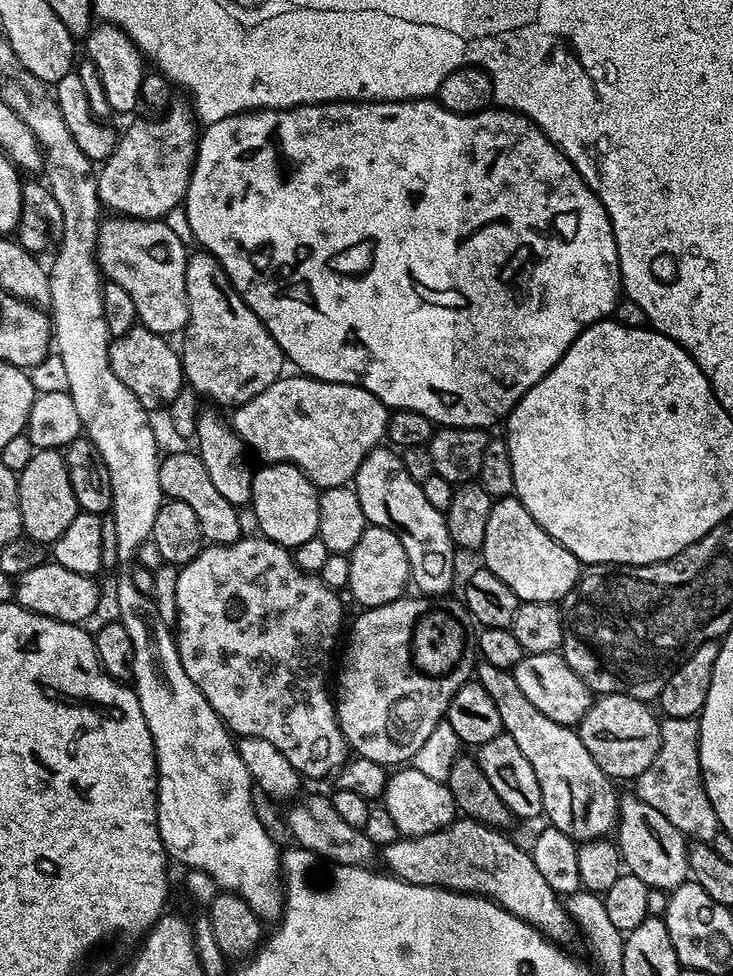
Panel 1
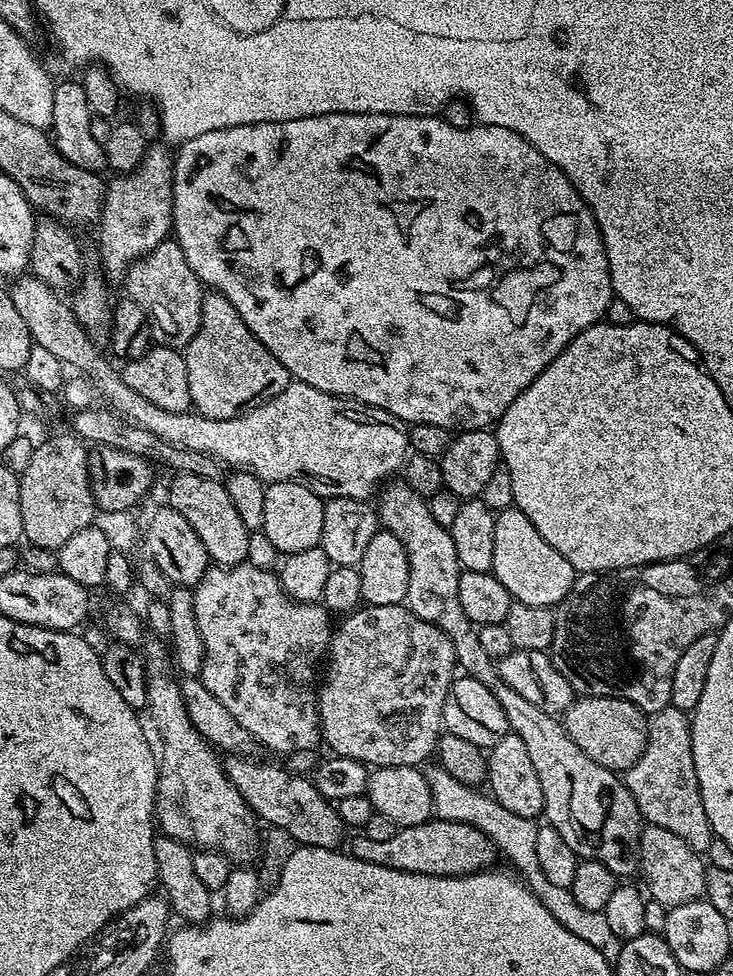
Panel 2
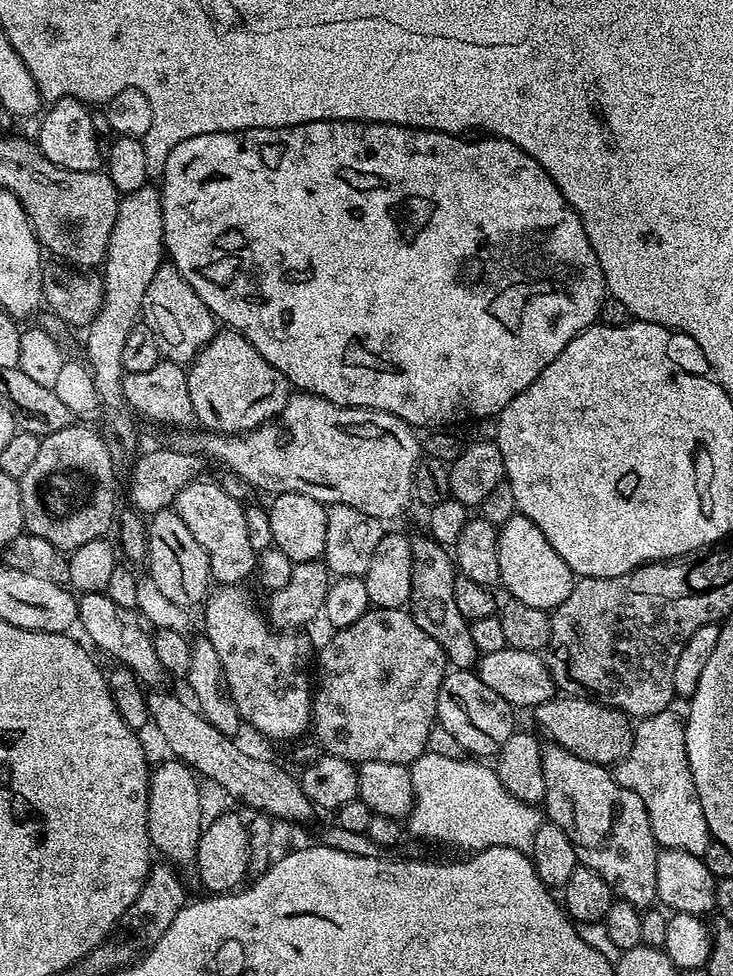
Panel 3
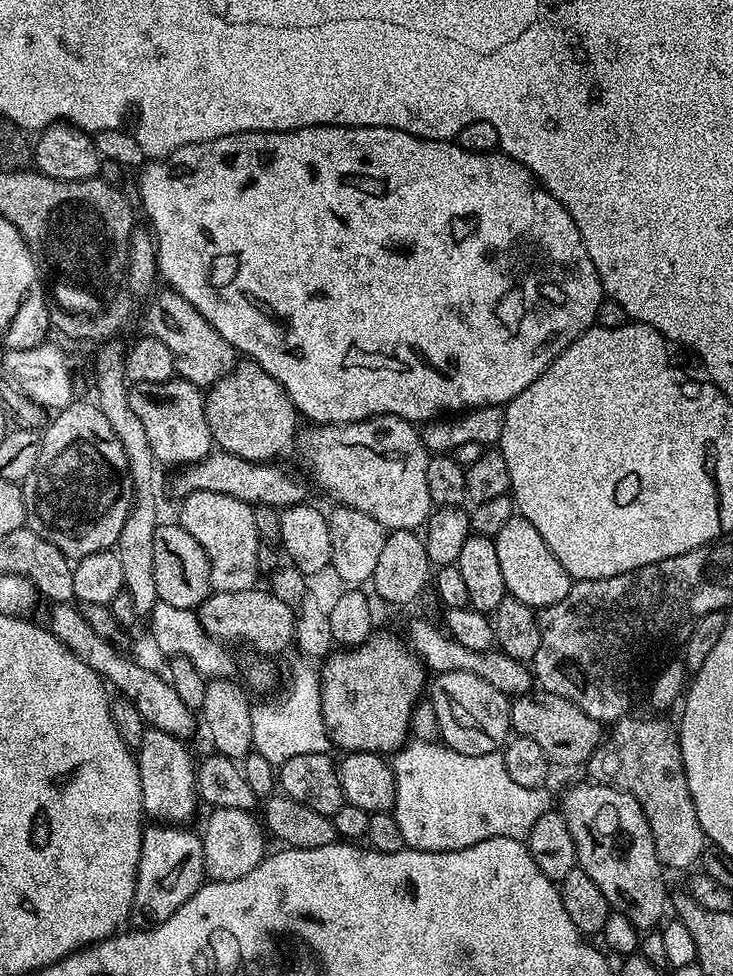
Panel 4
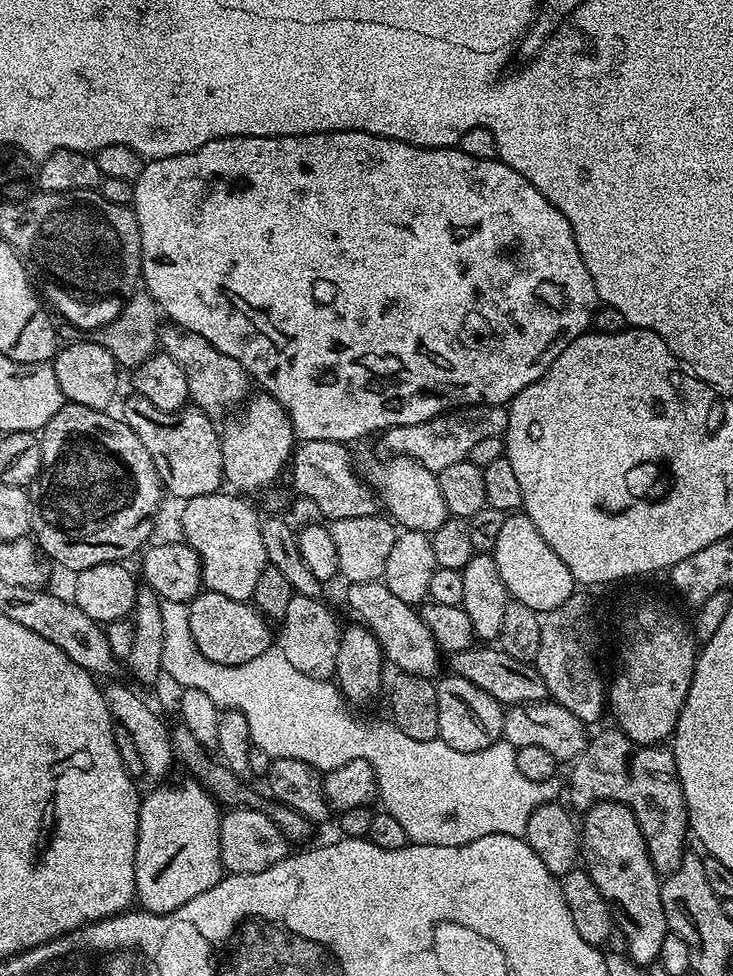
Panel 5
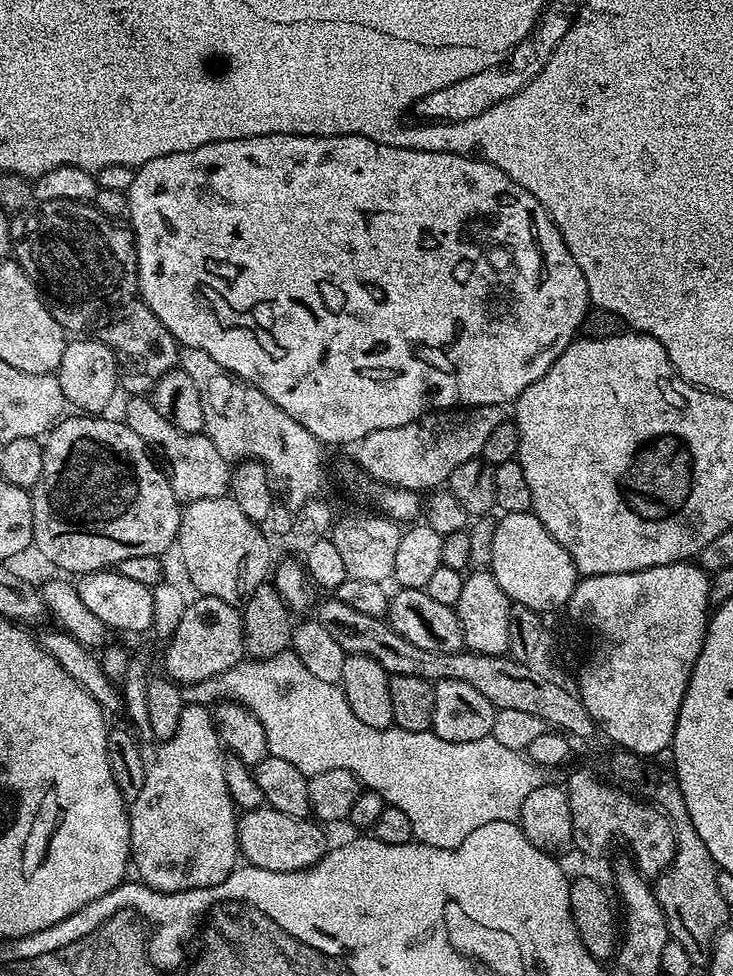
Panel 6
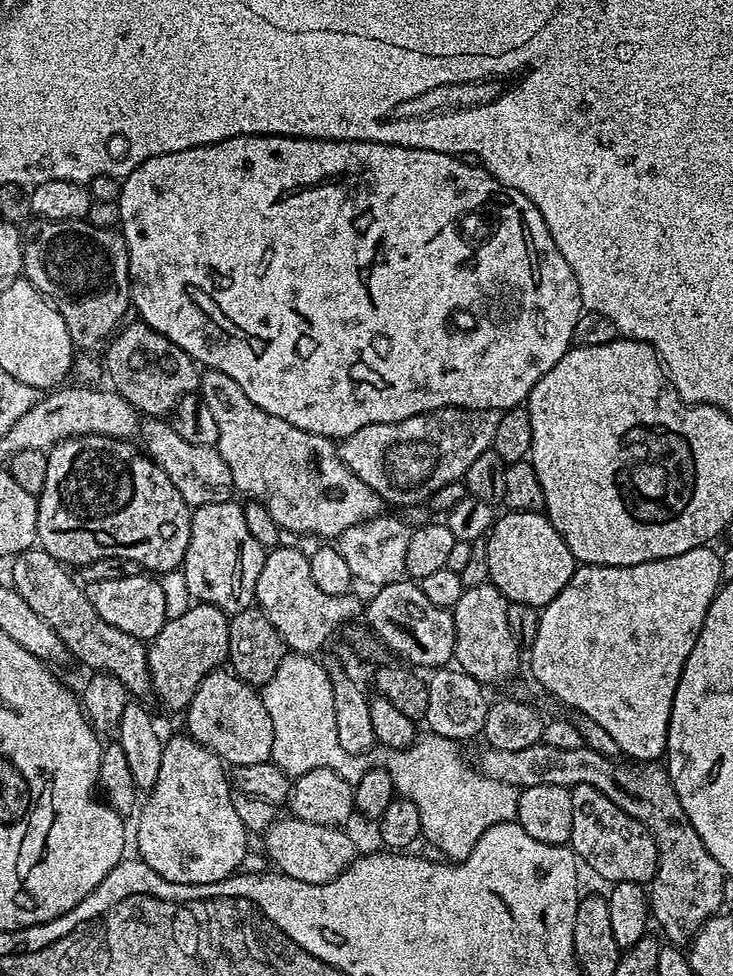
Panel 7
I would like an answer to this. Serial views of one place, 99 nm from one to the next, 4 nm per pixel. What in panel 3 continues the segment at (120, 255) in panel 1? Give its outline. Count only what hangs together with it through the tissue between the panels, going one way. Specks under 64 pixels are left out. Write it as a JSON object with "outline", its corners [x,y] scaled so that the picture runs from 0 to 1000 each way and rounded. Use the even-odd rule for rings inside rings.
{"outline":[[[232,268],[220,269],[205,293],[199,293],[194,328],[202,331],[213,347],[211,360],[225,370],[247,375],[261,373],[297,339],[297,329],[289,319],[276,309],[276,305],[270,305],[270,301],[265,301],[265,293],[259,293],[259,289],[254,289],[254,285],[248,285]]]}

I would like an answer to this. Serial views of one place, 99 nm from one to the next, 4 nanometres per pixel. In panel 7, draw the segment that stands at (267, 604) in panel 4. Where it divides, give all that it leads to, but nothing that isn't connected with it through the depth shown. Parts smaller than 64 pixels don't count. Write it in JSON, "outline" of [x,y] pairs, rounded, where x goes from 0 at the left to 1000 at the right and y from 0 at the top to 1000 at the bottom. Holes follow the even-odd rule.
{"outline":[[[263,618],[243,633],[228,635],[201,661],[211,716],[229,725],[255,726],[270,703],[310,677],[314,662],[312,628],[285,619]]]}

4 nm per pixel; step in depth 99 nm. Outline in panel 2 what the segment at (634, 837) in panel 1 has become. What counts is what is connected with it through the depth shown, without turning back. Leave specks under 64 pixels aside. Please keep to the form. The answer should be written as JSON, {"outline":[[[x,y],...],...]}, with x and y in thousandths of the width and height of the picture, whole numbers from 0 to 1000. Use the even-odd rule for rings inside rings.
{"outline":[[[880,843],[873,849],[870,866],[870,889],[884,901],[881,914],[888,921],[903,924],[913,931],[960,918],[962,882],[956,874],[947,873],[925,855],[914,855],[914,850],[903,850],[903,846]]]}

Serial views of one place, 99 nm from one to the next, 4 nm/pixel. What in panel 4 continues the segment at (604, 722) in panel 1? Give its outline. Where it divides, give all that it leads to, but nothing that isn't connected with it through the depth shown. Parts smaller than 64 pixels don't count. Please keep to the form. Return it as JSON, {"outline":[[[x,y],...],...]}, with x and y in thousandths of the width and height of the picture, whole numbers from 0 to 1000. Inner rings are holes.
{"outline":[[[727,707],[715,713],[703,714],[697,722],[698,750],[704,754],[726,757],[754,784],[771,783],[775,787],[783,786],[784,783],[801,784],[819,762],[821,743],[810,736],[805,736],[805,732],[794,732],[794,727],[783,723],[783,719],[761,711]]]}

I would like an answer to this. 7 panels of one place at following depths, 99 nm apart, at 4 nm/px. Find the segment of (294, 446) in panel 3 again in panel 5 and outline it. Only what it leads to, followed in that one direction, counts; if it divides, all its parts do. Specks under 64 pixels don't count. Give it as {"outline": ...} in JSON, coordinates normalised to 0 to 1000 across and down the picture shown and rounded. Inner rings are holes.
{"outline":[[[535,467],[525,475],[508,471],[502,481],[495,481],[494,487],[517,508],[523,524],[547,542],[588,547],[613,530],[608,514],[603,512],[603,502],[598,502],[596,485],[581,482],[581,477],[557,467]]]}

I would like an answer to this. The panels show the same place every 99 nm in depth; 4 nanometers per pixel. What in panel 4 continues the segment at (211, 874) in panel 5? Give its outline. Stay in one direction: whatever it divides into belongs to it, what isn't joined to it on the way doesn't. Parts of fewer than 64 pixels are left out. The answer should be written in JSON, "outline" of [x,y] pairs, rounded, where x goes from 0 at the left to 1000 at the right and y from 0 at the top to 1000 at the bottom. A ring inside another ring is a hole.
{"outline":[[[209,843],[198,847],[194,859],[194,875],[188,879],[188,895],[186,897],[186,911],[183,924],[177,935],[179,946],[186,949],[211,949],[226,945],[243,928],[248,928],[280,905],[278,876],[276,875],[276,857],[271,851],[261,852],[261,847],[239,844]]]}

